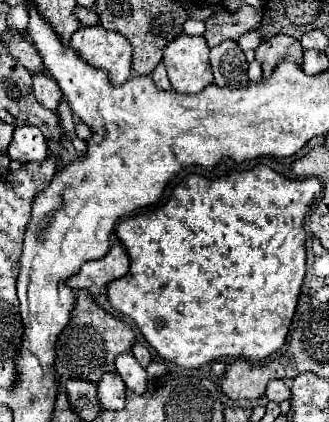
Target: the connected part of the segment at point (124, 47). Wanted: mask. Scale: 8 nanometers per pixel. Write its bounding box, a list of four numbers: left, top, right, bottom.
[71,26,131,86]

